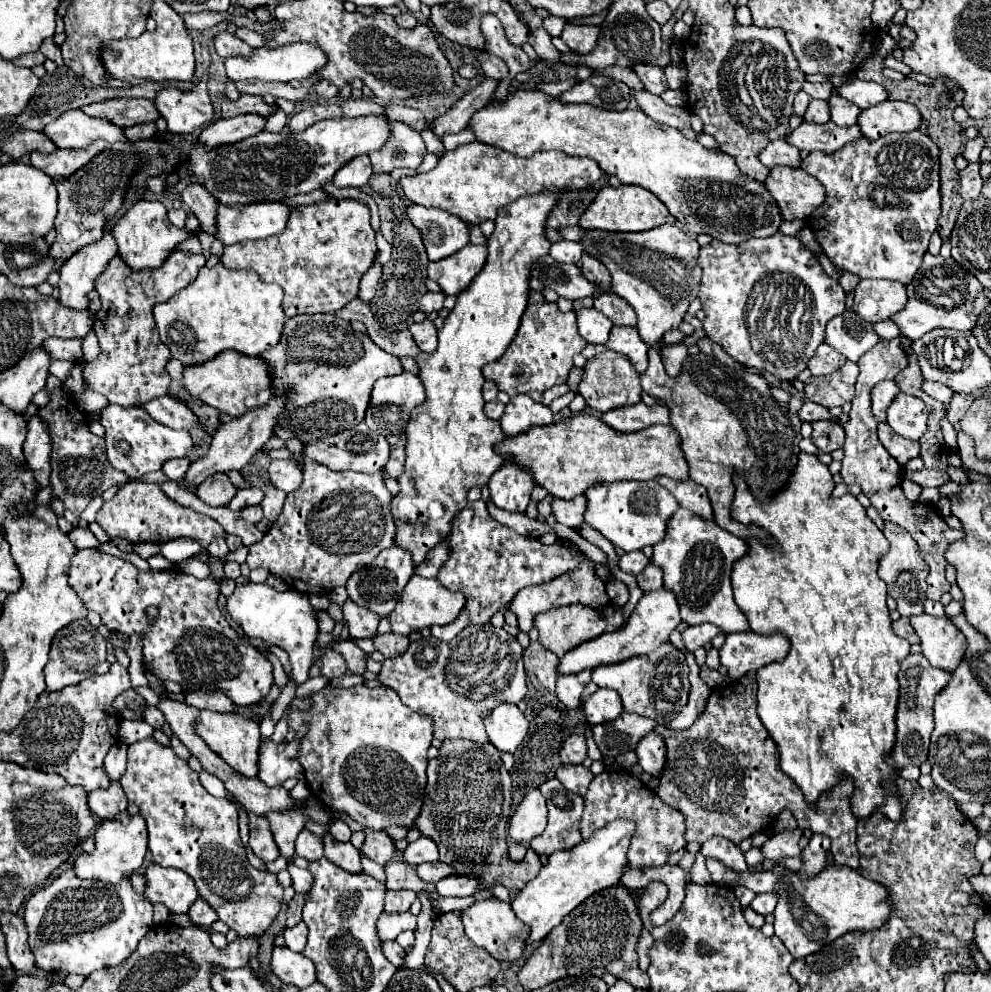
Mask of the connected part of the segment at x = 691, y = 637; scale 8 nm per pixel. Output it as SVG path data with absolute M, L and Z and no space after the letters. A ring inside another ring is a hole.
M704 623L704 625L690 625L684 633L682 633L682 641L684 641L684 647L688 651L696 651L698 647L704 647L708 641L712 641L722 629L718 629L716 625L710 625L710 623Z

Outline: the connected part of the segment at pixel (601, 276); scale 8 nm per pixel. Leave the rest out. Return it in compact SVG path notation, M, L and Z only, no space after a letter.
M582 255L582 273L588 281L594 281L594 285L598 285L598 289L604 289L604 293L610 291L610 273L594 257Z

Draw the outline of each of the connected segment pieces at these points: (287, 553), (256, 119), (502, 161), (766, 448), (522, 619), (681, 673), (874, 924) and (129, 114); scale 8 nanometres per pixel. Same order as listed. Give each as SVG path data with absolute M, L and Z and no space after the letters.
M304 461L302 471L304 471L302 485L296 491L288 493L282 513L272 523L264 539L248 547L246 563L250 569L254 567L268 569L272 575L280 577L284 583L302 593L308 591L330 593L332 589L342 587L354 571L368 567L382 549L394 545L396 529L390 515L392 495L384 487L382 473L364 475L354 471L332 471L314 461Z
M236 115L232 119L218 119L214 125L208 125L200 131L198 143L204 145L204 149L216 149L218 145L230 145L236 141L242 141L246 137L252 137L264 129L266 119L260 115Z
M478 141L468 143L468 145L460 145L456 151L444 153L444 157L438 161L438 165L428 171L428 173L418 173L412 177L402 177L400 185L404 195L418 205L424 207L440 207L446 213L452 213L456 217L460 217L464 223L468 225L480 225L486 219L494 219L496 211L510 205L512 201L516 201L518 197L524 195L534 195L534 193L546 193L546 191L576 191L576 189L586 189L588 185L592 185L594 181L598 181L602 177L602 169L598 167L596 161L592 159L582 159L582 157L568 157L560 151L540 151L534 153L528 159L504 153L498 147L492 145L482 145Z
M656 347L648 351L648 371L640 377L644 393L666 401L670 409L670 425L678 431L682 453L690 465L690 477L708 489L714 509L714 521L736 537L768 537L756 525L742 525L730 517L734 499L734 469L744 477L750 491L758 499L774 495L790 477L800 453L800 419L790 411L788 403L772 397L764 375L732 369L702 351L686 357L684 373L668 377Z
M584 555L584 559L580 561L578 569L572 569L572 573L564 573L562 577L554 577L552 581L548 583L542 583L542 585L536 585L536 587L524 587L516 593L514 601L510 603L510 609L516 613L518 617L518 627L522 631L530 631L532 629L532 621L538 613L542 611L548 611L548 609L558 609L558 607L566 607L566 605L572 605L572 603L580 603L580 605L586 605L586 607L592 607L592 609L598 609L600 613L604 611L604 607L610 605L610 599L606 595L606 581L602 581L596 573L594 573L594 561L588 559Z
M664 643L660 649L648 655L630 657L622 663L614 665L598 665L592 671L592 681L598 687L614 689L624 705L626 713L636 713L656 721L658 725L668 725L686 705L690 681L688 681L688 665L684 653L674 649L670 643Z
M706 861L706 867L712 875L712 881L718 885L740 883L752 891L776 891L780 895L778 905L774 909L774 931L792 953L794 959L802 959L810 953L820 951L830 941L842 937L850 931L874 931L886 925L892 913L892 901L888 889L880 883L862 877L858 871L840 865L828 865L822 873L818 873L810 881L800 881L796 871L782 869L774 865L766 873L726 873L718 861Z
M134 97L90 103L90 105L84 105L82 111L90 117L108 119L110 123L114 123L122 129L138 125L138 123L148 123L148 121L154 121L160 117L150 99L134 99Z

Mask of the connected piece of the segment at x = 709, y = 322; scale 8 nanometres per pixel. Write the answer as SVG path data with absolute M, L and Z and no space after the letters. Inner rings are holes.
M774 233L772 237L750 239L742 245L728 245L712 239L710 245L700 249L698 265L702 267L698 299L706 313L702 321L706 337L718 343L742 367L768 371L780 381L794 381L808 367L810 357L824 341L822 333L826 323L846 311L846 293L840 283L822 271L814 253L796 237Z

